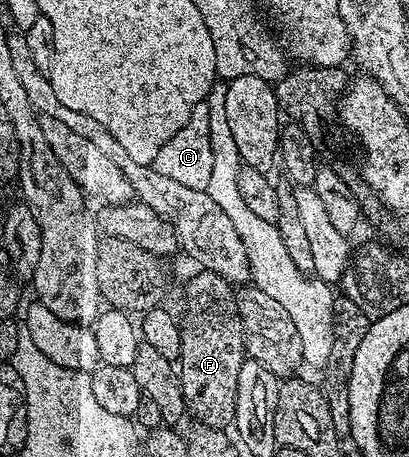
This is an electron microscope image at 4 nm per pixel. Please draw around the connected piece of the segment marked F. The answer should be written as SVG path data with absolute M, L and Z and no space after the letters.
M205 270L195 271L195 276L186 284L187 328L182 334L182 355L180 375L182 389L189 415L198 419L203 428L221 428L233 425L236 414L236 386L240 386L240 366L247 360L246 347L242 337L238 294L235 285L229 284L220 274Z

